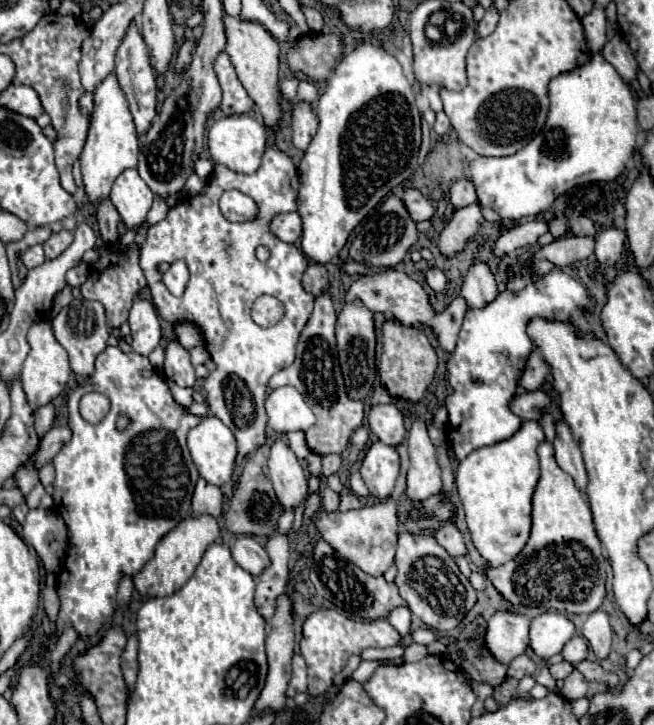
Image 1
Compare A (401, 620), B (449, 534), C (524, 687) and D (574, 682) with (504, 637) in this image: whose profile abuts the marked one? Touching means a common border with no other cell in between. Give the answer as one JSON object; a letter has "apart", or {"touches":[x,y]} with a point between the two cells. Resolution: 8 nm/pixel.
{"A":"apart","B":"apart","C":"apart","D":"apart"}

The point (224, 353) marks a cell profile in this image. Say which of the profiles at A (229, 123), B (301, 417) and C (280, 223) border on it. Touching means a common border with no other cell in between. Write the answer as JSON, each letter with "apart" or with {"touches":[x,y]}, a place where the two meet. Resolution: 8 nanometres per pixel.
{"A":{"touches":[241,172]},"B":{"touches":[265,410]},"C":{"touches":[273,233]}}

